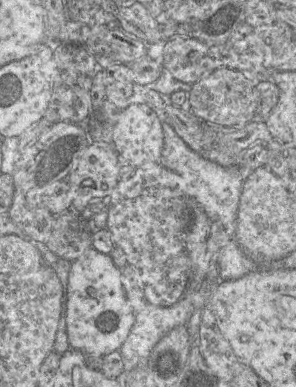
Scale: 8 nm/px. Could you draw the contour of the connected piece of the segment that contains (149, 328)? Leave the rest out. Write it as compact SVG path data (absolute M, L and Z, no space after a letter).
M185 294L175 304L159 307L146 303L135 313L134 324L119 348L125 371L147 364L157 342L173 328L186 325L195 307Z

